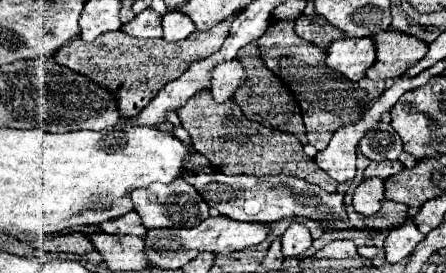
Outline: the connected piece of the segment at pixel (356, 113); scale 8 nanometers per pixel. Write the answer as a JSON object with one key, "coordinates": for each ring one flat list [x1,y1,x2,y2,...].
{"coordinates":[[289,20,271,22,265,34,257,40,257,48,263,64,293,92,295,100,299,102,309,144,315,146,317,150,323,150,329,144,329,138,337,128,357,122,365,112,367,92,361,90,355,82,329,70,323,60,325,50,313,46,307,40,301,40,293,32,293,22]]}

